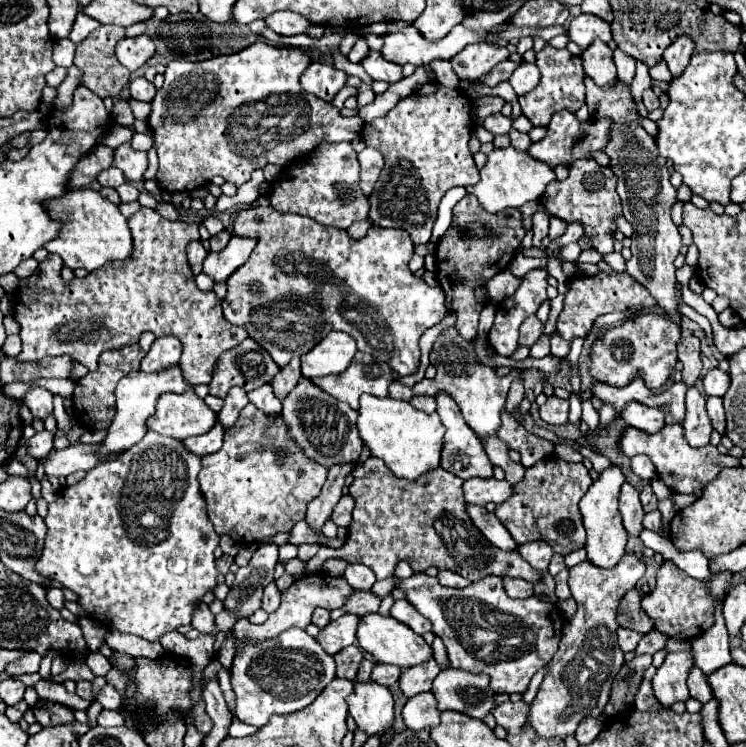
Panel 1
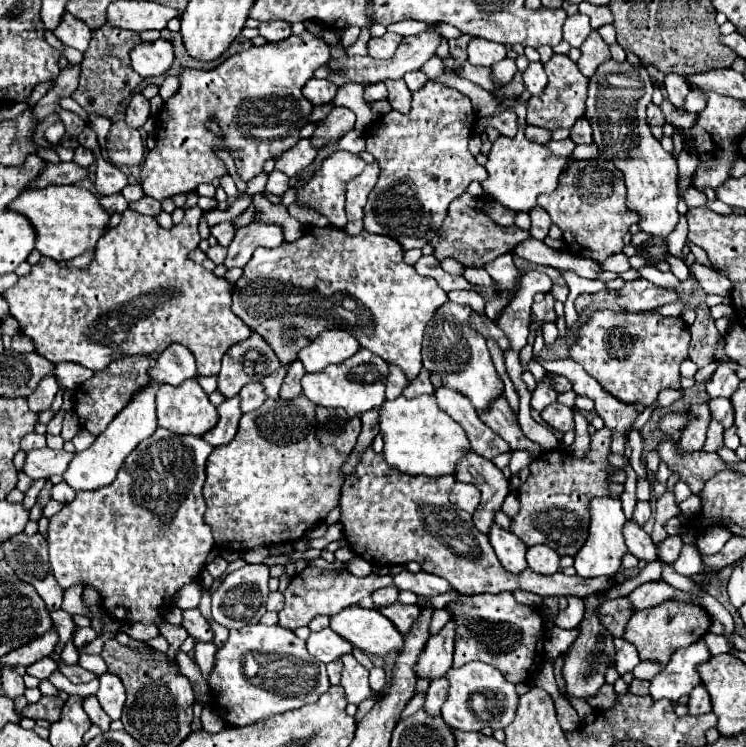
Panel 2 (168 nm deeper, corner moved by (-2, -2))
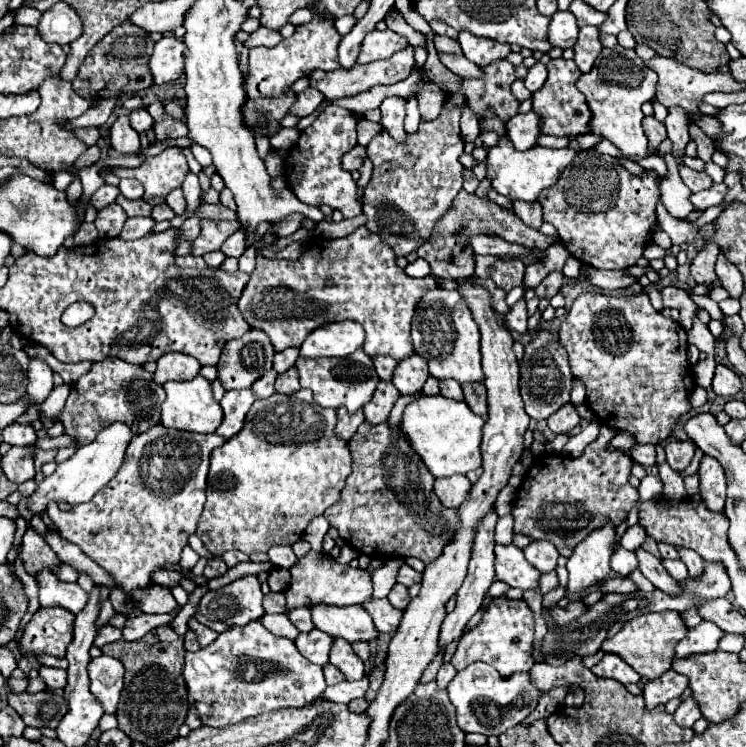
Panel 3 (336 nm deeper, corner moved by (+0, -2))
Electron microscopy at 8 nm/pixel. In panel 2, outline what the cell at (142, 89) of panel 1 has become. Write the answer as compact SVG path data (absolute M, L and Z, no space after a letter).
M139 92L133 94L127 112L125 112L125 122L133 129L140 129L149 118L149 100L145 100Z

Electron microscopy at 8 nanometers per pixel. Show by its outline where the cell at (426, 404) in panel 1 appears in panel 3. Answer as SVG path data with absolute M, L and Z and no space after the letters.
M413 354L399 362L397 370L393 372L393 384L403 396L415 396L423 390L425 380L429 378L427 362L419 354Z

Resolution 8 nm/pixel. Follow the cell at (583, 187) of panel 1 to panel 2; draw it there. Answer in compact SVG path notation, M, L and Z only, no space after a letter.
M605 158L573 160L559 176L559 186L551 194L541 194L537 202L563 232L567 250L595 262L605 262L609 256L619 254L623 250L623 236L629 232L631 224L639 222L639 216L627 206L621 170Z

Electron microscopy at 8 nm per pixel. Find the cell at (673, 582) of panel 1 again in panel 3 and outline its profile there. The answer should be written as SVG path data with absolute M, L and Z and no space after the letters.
M671 610L657 614L649 612L645 616L637 616L625 622L623 628L611 640L603 642L601 650L619 654L635 672L653 680L671 668L671 662L675 658L675 646L681 638L685 638L685 634L687 634L687 626L679 612L671 612Z

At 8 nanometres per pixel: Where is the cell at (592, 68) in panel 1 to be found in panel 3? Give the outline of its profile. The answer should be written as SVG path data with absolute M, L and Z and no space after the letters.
M585 26L579 30L579 38L577 38L577 44L573 46L575 50L575 64L581 72L589 72L595 58L599 56L601 52L601 42L599 42L599 28L595 26Z

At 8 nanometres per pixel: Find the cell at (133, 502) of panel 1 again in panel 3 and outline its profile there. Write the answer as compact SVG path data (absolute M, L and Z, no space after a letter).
M157 424L131 440L123 466L109 486L105 486L105 490L101 490L89 502L71 506L69 510L59 510L55 504L49 504L47 514L65 540L77 544L89 558L109 572L109 576L115 580L115 588L127 596L133 594L133 590L147 590L149 584L153 584L155 572L167 570L167 564L179 564L181 552L189 544L189 536L195 534L205 504L209 456L211 450L223 442L225 438L217 434L193 434Z

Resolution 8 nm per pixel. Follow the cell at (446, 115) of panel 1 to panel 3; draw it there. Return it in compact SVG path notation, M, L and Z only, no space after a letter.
M443 100L441 114L435 120L421 120L417 132L407 134L405 142L395 142L387 130L381 130L367 146L367 154L373 162L373 176L363 192L363 212L367 216L367 230L381 236L383 242L387 242L397 256L407 256L409 252L415 252L425 238L429 238L435 222L449 210L453 198L463 188L463 166L459 162L459 156L463 154L463 138L459 132L459 118L461 108L447 106L449 100Z

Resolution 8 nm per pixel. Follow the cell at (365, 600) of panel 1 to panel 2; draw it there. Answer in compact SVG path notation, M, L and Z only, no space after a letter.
M387 586L387 588L381 588L381 590L377 590L375 594L373 594L373 600L375 600L375 606L377 608L381 608L381 606L389 606L389 604L393 604L395 600L397 600L397 594L399 594L399 590L397 590L397 586Z

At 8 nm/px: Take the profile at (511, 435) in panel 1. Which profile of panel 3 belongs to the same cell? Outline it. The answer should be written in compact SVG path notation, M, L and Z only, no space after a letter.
M475 382L475 384L465 384L463 386L463 392L465 392L465 404L477 414L481 416L483 420L489 418L489 404L487 404L487 390L481 382Z

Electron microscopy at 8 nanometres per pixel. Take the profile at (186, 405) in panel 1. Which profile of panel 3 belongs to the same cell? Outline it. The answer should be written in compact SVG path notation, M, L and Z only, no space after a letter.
M195 376L193 380L185 382L165 382L163 384L167 398L161 404L161 422L165 428L177 428L177 430L187 430L187 432L199 432L199 434L209 434L215 432L217 426L223 420L223 410L219 402L213 398L211 384L203 376Z

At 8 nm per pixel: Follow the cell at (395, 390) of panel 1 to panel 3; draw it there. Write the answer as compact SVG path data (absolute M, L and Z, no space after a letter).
M375 356L373 362L375 362L375 368L377 368L379 378L381 378L383 382L391 382L391 378L393 378L393 370L397 368L399 362L397 362L395 358L389 358L389 356Z

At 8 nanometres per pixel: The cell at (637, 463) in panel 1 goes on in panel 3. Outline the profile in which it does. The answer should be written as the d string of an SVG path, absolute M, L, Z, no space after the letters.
M639 444L631 450L631 458L641 466L653 466L655 464L655 444Z

